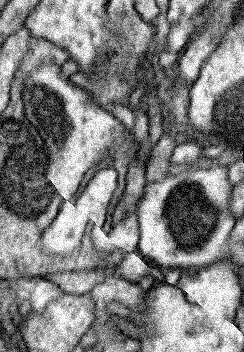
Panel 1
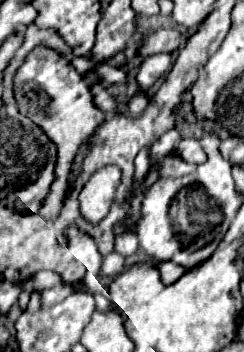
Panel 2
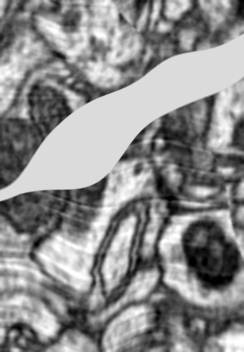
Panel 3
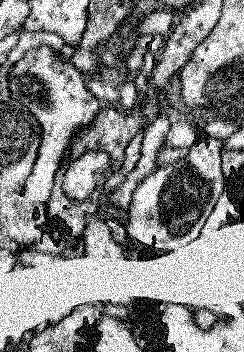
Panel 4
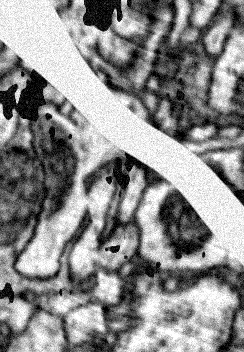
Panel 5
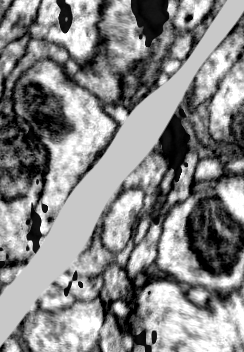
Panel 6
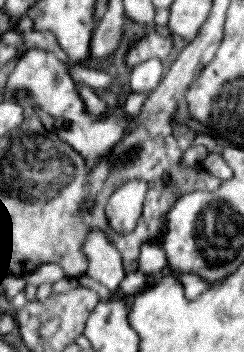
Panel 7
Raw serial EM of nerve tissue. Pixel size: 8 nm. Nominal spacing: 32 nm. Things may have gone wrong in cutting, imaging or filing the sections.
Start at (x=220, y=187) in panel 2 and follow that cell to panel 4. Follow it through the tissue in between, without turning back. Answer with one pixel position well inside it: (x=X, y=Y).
(x=175, y=207)

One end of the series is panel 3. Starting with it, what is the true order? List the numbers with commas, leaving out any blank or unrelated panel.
3, 5, 1, 6, 4, 2, 7

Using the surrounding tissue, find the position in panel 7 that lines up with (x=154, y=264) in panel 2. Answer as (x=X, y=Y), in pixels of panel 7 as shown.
(x=179, y=279)

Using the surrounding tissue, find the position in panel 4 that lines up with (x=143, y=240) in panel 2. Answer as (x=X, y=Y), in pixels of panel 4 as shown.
(x=134, y=228)

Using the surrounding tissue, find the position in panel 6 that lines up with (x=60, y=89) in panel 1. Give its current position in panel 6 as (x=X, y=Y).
(x=58, y=89)

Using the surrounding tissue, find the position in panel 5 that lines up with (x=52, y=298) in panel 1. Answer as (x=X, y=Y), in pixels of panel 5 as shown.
(x=33, y=317)

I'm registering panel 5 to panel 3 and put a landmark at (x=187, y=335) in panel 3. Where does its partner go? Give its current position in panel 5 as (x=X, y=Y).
(x=161, y=300)

